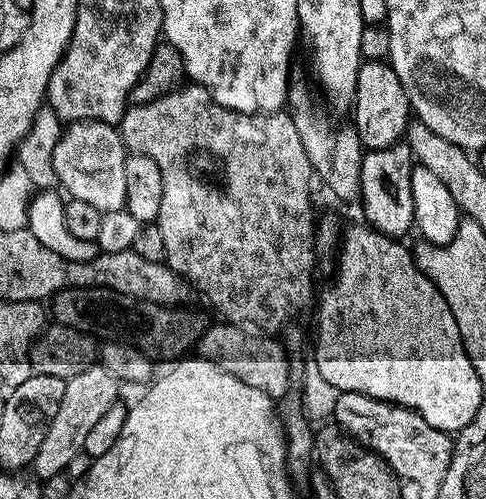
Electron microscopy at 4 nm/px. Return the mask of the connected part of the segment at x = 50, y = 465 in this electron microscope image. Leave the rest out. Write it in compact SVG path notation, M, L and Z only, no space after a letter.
M100 365L88 367L69 376L65 383L66 389L63 392L63 401L59 404L59 411L50 421L39 453L31 464L36 478L41 481L62 474L68 468L72 458L82 454L87 441L87 433L91 433L91 428L104 415L114 410L113 402L116 401L117 394L123 390L122 384L116 377L106 367Z

